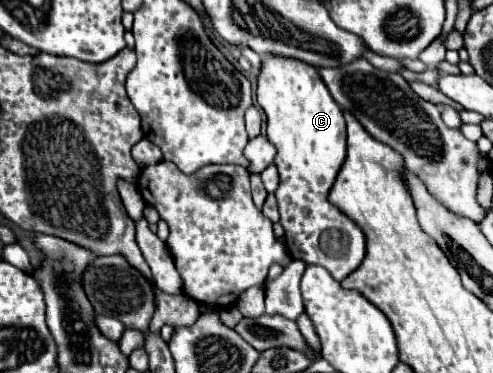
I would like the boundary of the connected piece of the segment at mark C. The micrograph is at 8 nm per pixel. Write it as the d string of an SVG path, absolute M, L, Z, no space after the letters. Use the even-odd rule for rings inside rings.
M274 55L262 57L256 99L268 117L266 139L276 147L274 165L280 173L280 185L274 195L280 209L280 225L286 231L286 251L290 259L320 265L336 281L342 281L360 267L366 255L362 229L328 201L328 191L346 161L346 123L342 109L330 97L316 67ZM324 233L332 237L322 245Z

